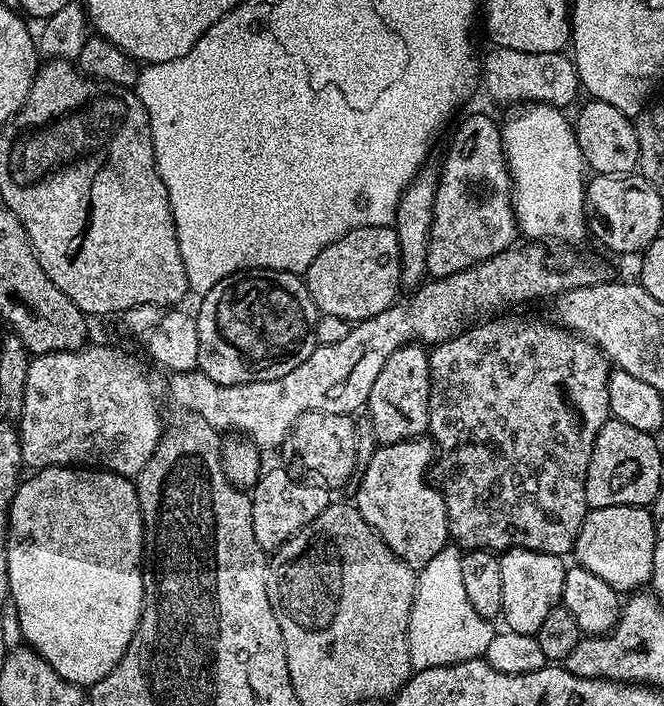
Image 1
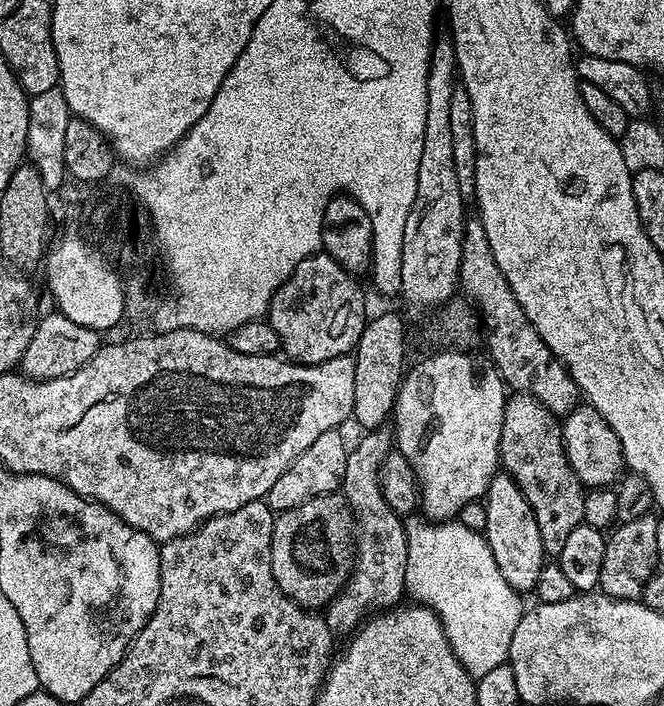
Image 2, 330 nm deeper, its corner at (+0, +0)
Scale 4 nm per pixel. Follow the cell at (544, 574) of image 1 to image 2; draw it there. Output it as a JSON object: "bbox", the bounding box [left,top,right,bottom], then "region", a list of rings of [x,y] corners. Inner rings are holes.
{"bbox":[482,474,546,593],"region":[[[497,474],[482,503],[486,506],[486,526],[482,531],[494,554],[494,562],[498,562],[498,570],[502,570],[502,578],[506,578],[516,592],[531,593],[538,582],[538,574],[544,569],[546,553],[542,546],[542,530],[538,530],[538,518],[530,502],[526,502],[512,476]]]}

